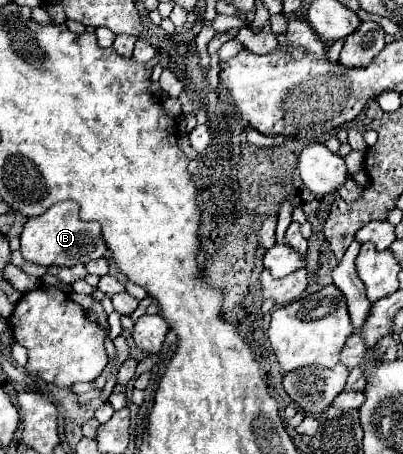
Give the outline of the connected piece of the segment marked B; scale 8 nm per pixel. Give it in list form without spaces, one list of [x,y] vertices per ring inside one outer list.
[[[57,202],[45,214],[33,216],[25,222],[21,232],[21,254],[25,260],[41,266],[75,266],[87,264],[89,260],[103,258],[107,244],[101,236],[97,222],[83,222],[79,218],[77,202]]]

